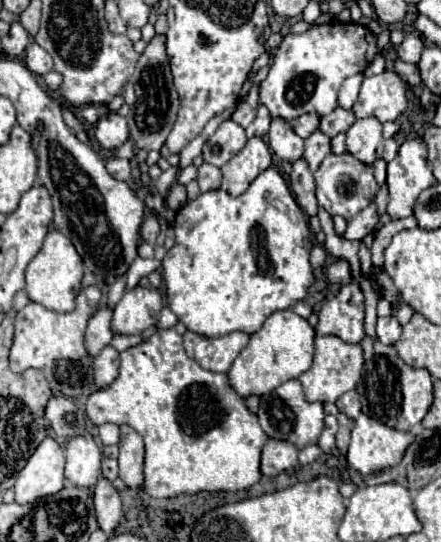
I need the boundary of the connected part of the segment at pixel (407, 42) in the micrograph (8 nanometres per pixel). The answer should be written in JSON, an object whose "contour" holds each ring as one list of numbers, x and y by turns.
{"contour":[[406,33,404,41,398,47,398,57,406,63,418,63,422,49,424,49,422,37,418,33]]}

